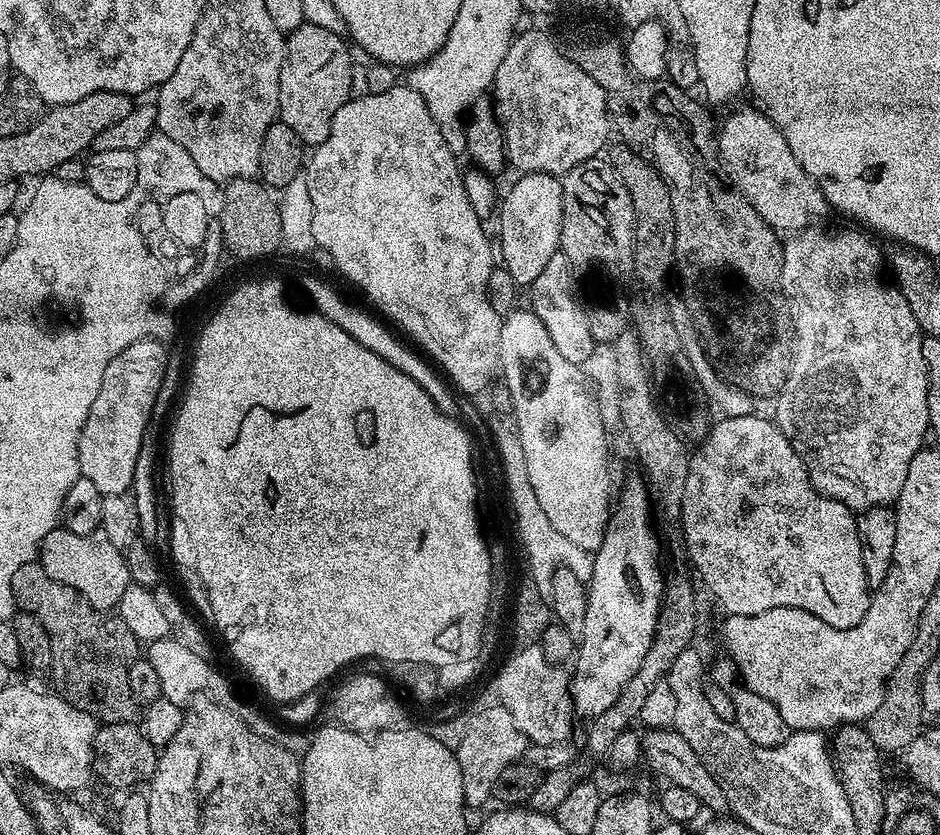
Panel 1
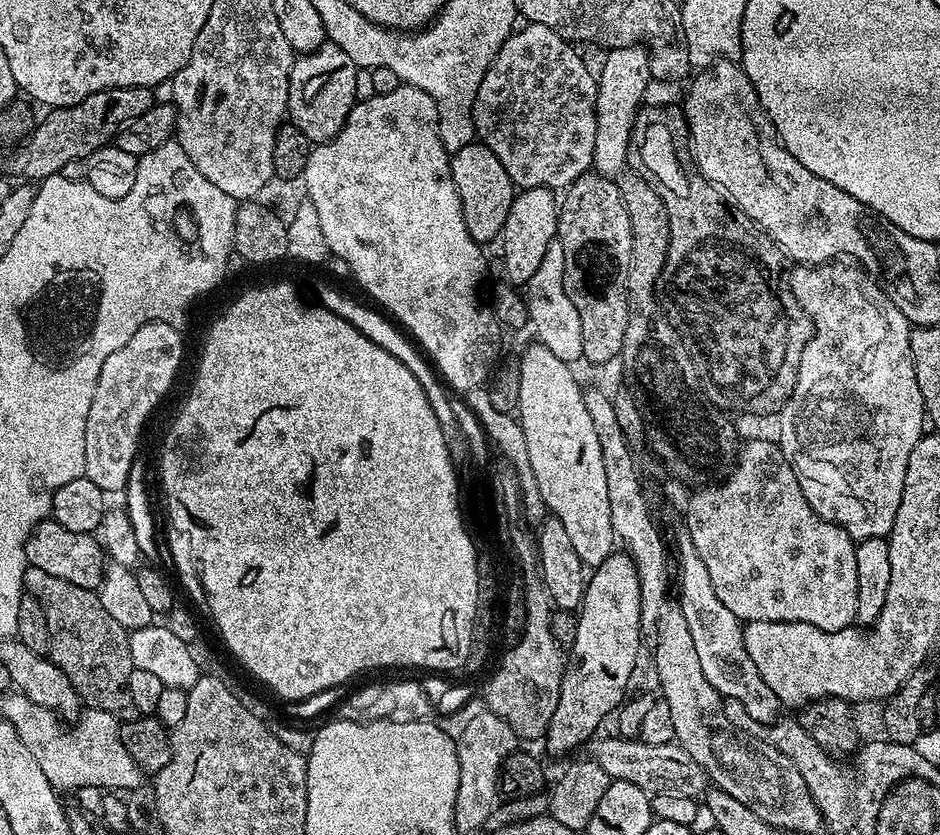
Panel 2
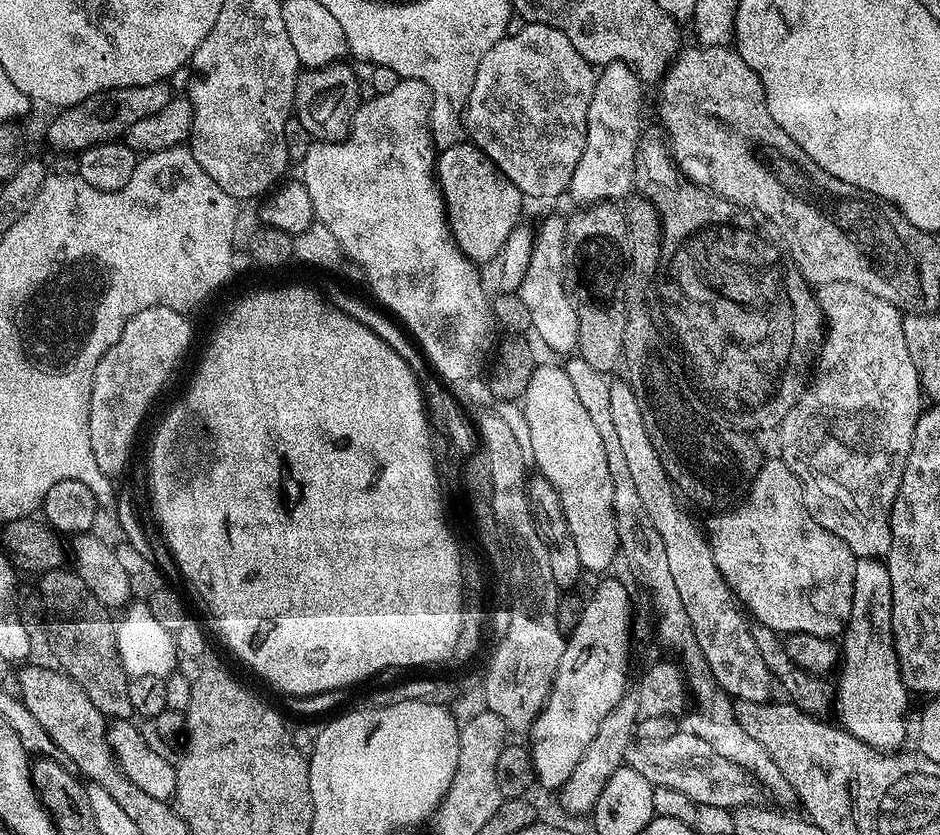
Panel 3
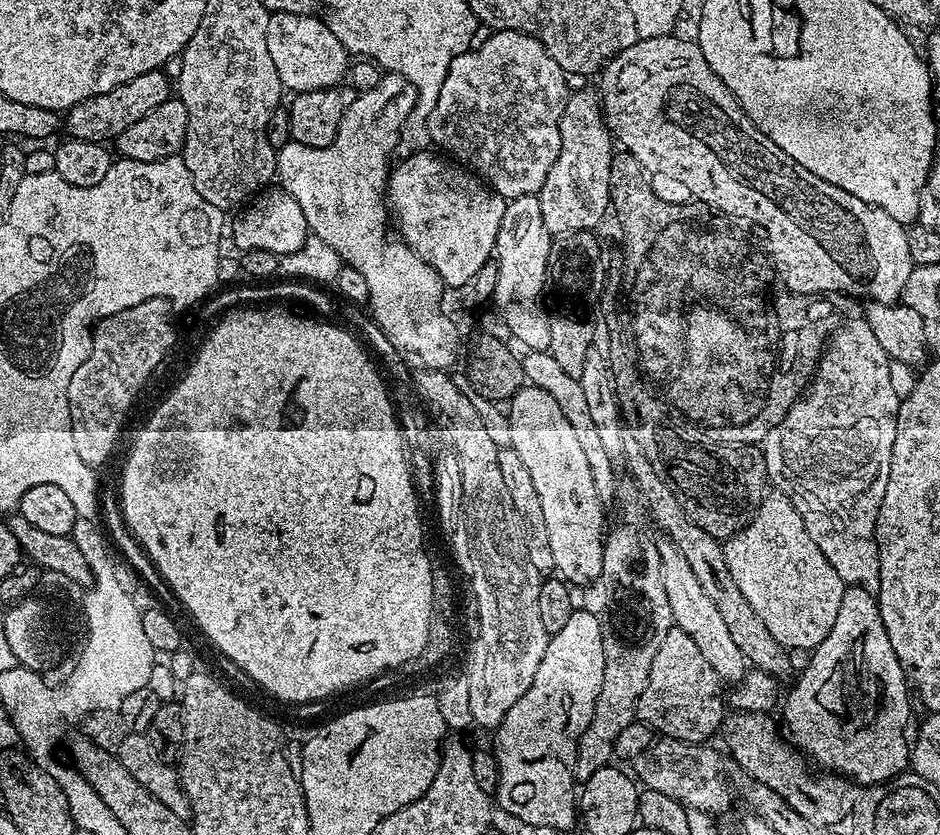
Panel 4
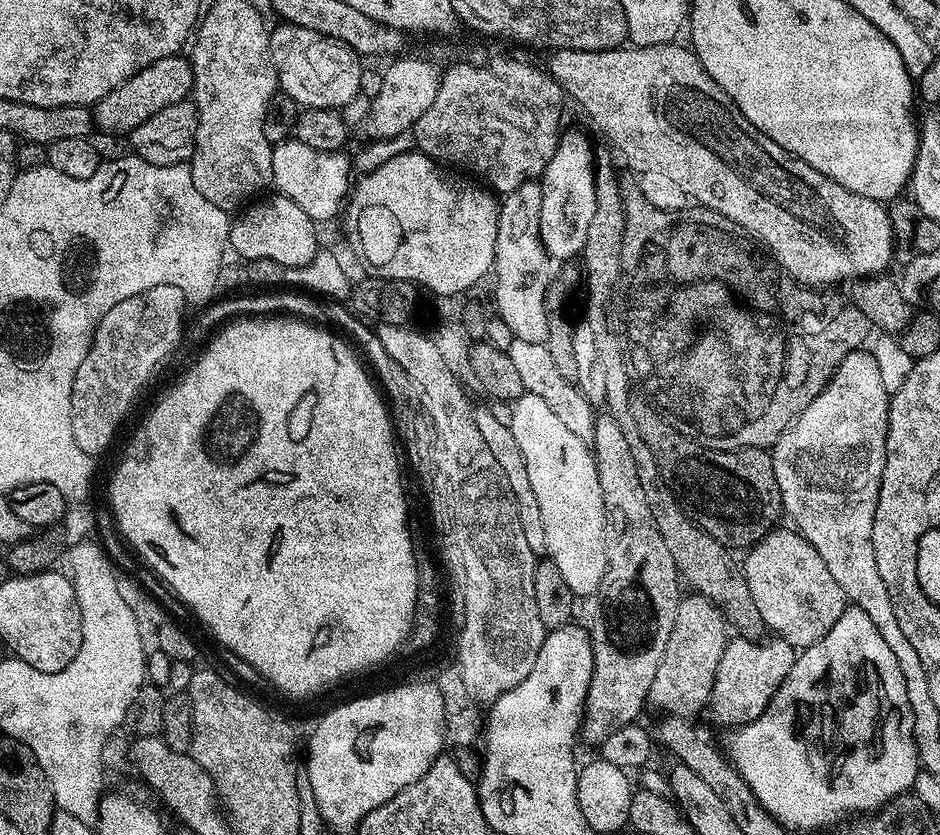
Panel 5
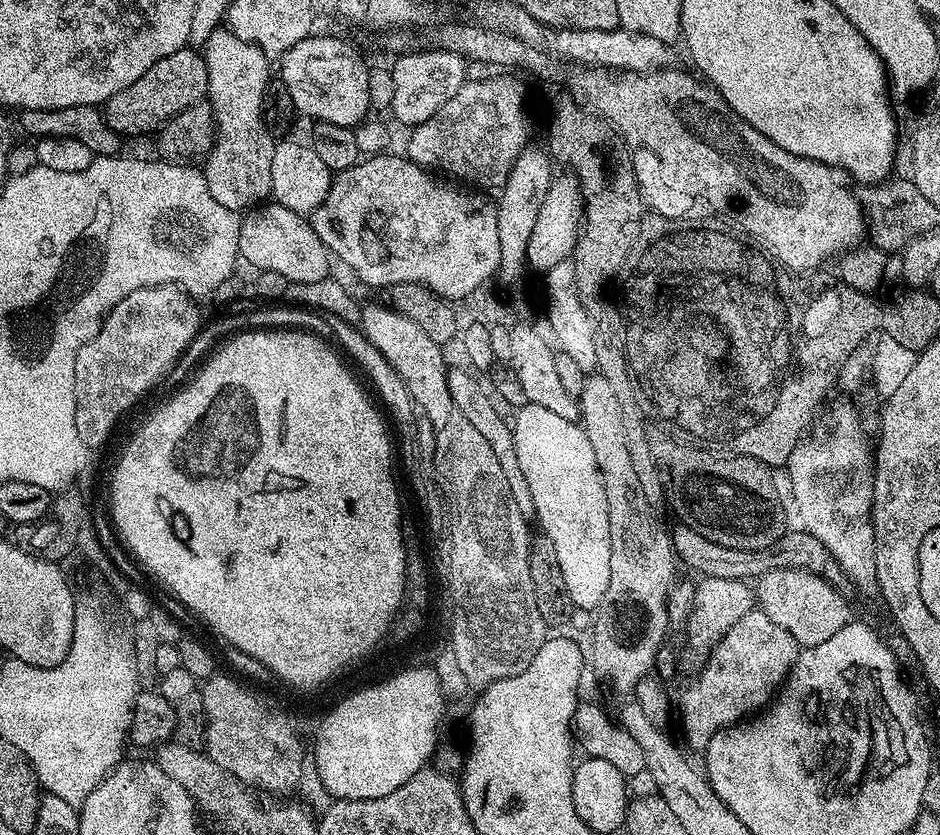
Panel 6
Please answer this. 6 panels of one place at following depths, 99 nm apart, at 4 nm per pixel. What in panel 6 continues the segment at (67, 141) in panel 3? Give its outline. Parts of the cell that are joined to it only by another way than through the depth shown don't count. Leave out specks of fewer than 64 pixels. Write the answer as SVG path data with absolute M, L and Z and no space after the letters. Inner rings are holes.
M189 46L162 58L162 62L154 62L154 66L150 66L150 70L146 70L146 74L142 74L142 78L138 78L138 82L130 82L130 86L126 86L126 90L118 90L118 94L114 94L107 100L102 105L102 111L108 124L119 132L121 137L144 136L147 132L152 134L163 128L166 121L182 114L182 110L201 103L207 94L206 62L197 49Z

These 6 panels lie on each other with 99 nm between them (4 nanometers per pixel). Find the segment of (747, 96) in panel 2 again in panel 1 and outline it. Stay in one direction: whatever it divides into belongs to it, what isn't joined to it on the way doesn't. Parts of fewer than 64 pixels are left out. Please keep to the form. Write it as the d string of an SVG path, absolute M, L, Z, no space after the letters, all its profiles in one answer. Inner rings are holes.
M759 107L732 112L718 128L718 156L731 183L758 210L765 222L784 234L795 234L809 227L808 216L824 216L830 205L824 189L802 170L786 138Z

